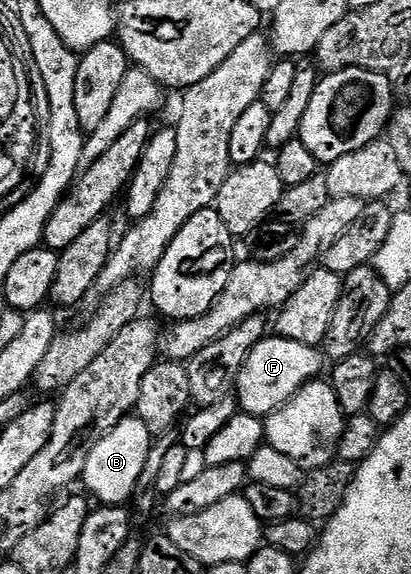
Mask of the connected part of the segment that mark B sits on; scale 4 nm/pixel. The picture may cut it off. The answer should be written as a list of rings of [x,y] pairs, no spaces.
[[[129,414],[118,422],[90,450],[82,477],[85,484],[104,504],[124,504],[133,499],[138,478],[142,478],[142,466],[152,449],[154,434],[139,416]]]

